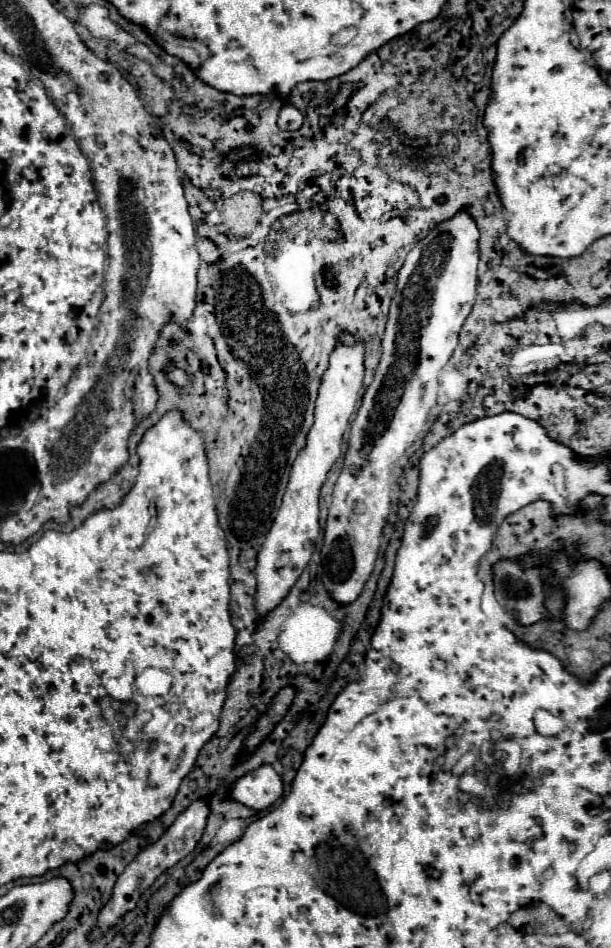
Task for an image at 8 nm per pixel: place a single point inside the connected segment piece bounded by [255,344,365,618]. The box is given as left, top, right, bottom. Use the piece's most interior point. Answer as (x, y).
(288, 547)

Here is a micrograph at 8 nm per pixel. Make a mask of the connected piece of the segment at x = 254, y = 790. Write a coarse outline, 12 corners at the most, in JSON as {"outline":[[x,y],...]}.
{"outline":[[269,764],[231,786],[231,798],[253,810],[269,808],[283,794]]}

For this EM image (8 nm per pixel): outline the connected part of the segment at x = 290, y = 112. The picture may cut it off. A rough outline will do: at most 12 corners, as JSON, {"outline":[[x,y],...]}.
{"outline":[[291,106],[279,114],[281,130],[297,130],[303,114]]}

